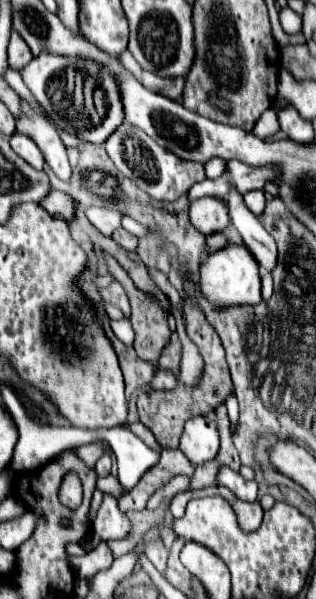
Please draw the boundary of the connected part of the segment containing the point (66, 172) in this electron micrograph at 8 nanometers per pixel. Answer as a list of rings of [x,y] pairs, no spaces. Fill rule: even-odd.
[[[19,98],[21,116],[17,118],[17,130],[27,134],[43,152],[45,162],[53,168],[53,172],[65,180],[71,176],[71,166],[67,158],[67,146],[63,144],[59,130],[47,114],[39,114],[25,98]]]

